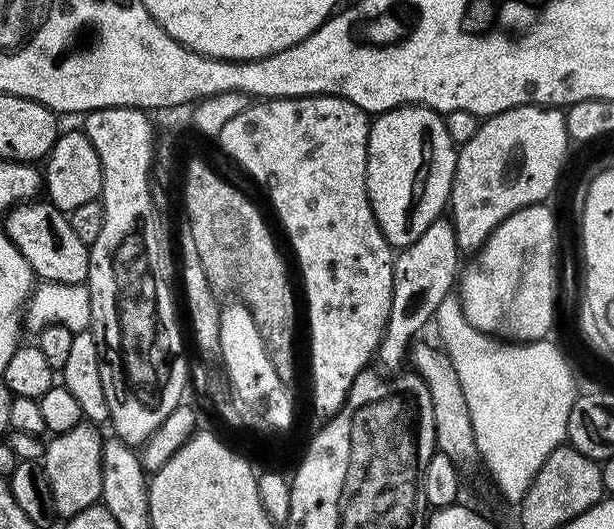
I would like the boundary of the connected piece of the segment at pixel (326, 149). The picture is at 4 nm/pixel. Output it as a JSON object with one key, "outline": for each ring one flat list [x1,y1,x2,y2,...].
{"outline":[[296,96,295,98,283,98,282,100,261,100,250,103,249,107,243,109,235,118,231,118,223,126,219,133,221,148,238,164,245,168,245,172,257,184,265,187,281,224,285,227,285,236,293,247,293,256,297,259,297,268,301,271,301,284,305,287,303,292,303,312,309,315,309,380,313,383,313,404,324,414,332,414,341,409,341,403,351,390,353,380,370,367,376,350,381,344,381,335,385,332,385,326,389,322,389,311,391,310,391,294,393,293,393,261,395,249,389,243,389,239,383,234,379,222,373,213,373,207,367,194,365,185,365,174,367,172,367,138,369,137,369,126,371,123,370,113,364,112,359,106,342,96]]}

